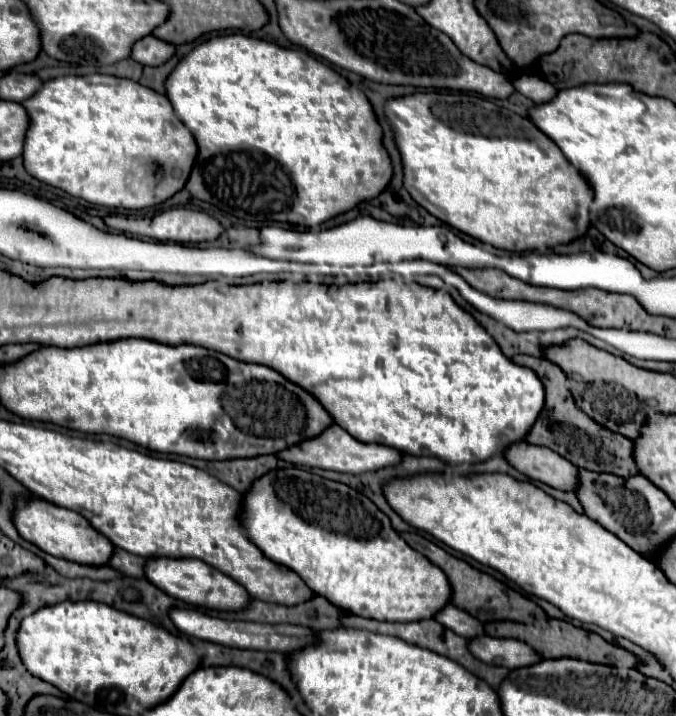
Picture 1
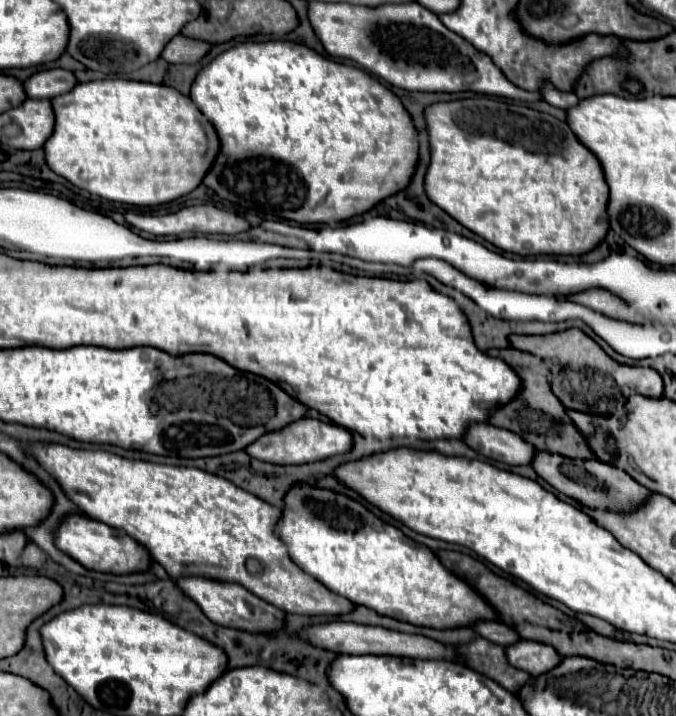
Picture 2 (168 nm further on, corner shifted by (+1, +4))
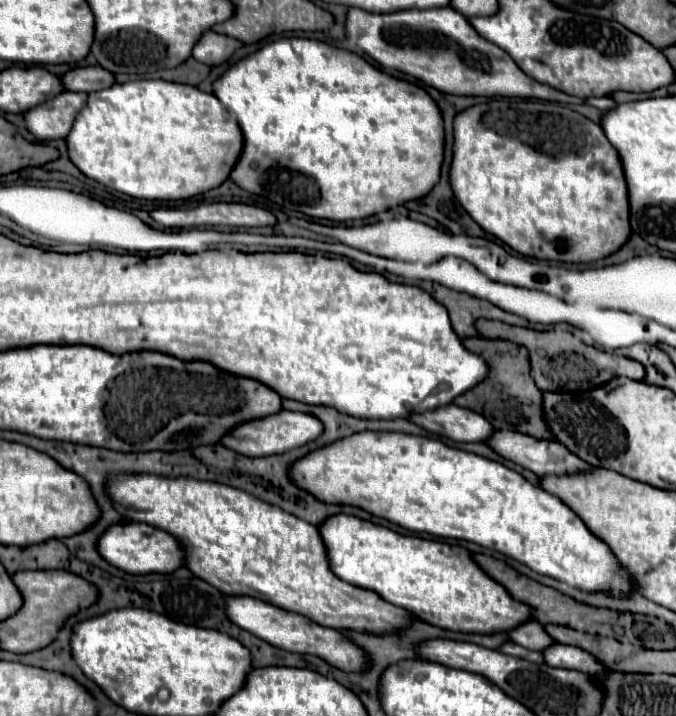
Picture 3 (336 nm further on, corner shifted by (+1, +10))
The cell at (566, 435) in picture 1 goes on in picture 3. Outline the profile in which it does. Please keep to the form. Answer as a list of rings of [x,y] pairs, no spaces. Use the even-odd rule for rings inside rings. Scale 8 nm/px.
[[[482,336],[462,338],[462,344],[472,352],[486,360],[490,366],[490,376],[458,396],[454,404],[464,406],[480,416],[486,416],[496,430],[514,430],[522,434],[530,434],[534,438],[554,440],[542,420],[542,392],[536,388],[534,380],[530,378],[530,364],[528,364],[528,350],[508,340],[488,340]]]

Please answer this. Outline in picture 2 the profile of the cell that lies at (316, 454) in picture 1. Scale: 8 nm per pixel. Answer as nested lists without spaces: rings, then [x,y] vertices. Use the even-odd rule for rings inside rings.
[[[304,418],[300,422],[292,422],[290,426],[274,432],[274,434],[264,434],[258,438],[258,442],[250,444],[246,452],[262,462],[272,462],[272,464],[310,464],[318,460],[326,460],[338,454],[346,454],[354,448],[354,436],[350,430],[328,424],[322,420],[314,418]]]

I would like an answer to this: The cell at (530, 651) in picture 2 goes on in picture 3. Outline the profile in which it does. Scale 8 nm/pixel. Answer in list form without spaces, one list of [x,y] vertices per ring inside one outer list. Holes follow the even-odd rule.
[[[552,644],[550,648],[544,650],[544,658],[548,666],[556,668],[570,668],[578,672],[586,672],[592,676],[598,676],[598,672],[610,672],[600,660],[596,660],[590,652],[576,648],[576,646],[566,646],[566,644]]]

